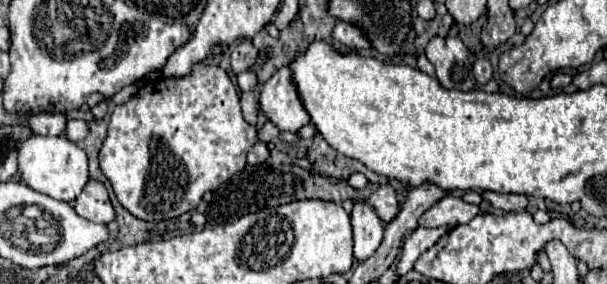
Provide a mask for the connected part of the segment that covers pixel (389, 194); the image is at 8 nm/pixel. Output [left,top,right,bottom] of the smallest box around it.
[369,184,399,224]

